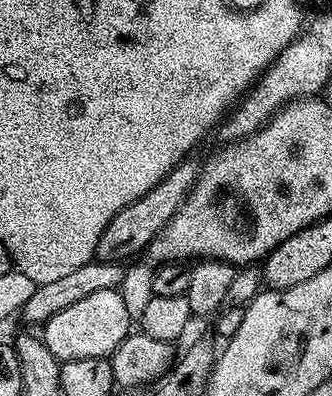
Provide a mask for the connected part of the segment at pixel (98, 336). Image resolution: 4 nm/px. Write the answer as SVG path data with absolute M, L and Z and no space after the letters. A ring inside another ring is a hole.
M102 289L54 313L54 317L43 324L42 338L50 353L54 353L54 357L61 361L86 357L102 359L111 357L114 349L118 349L121 341L130 334L131 327L128 326L133 326L133 323L133 319L126 313L126 301L122 301L119 290Z

